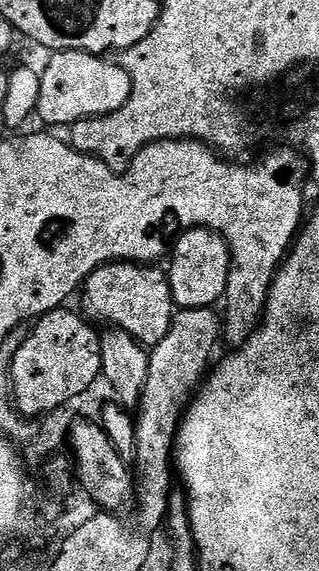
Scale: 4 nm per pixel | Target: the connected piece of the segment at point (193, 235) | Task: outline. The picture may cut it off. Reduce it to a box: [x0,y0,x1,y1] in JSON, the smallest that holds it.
[169,228,230,310]

